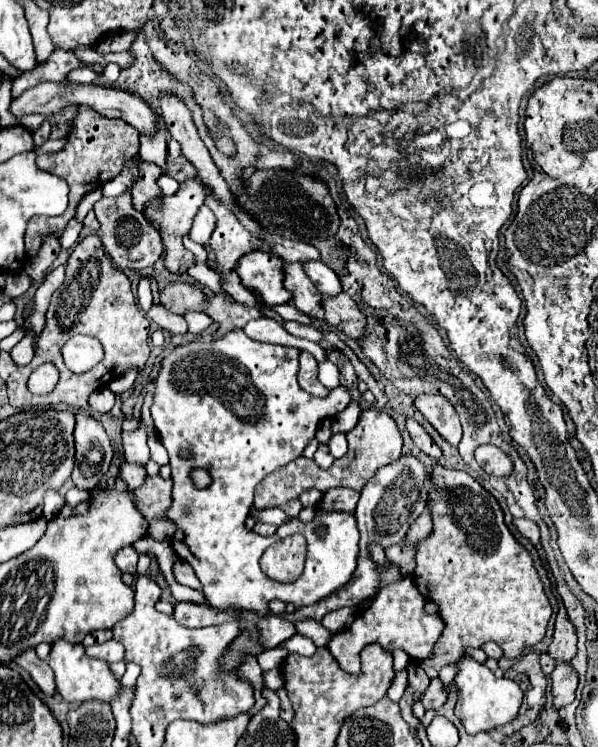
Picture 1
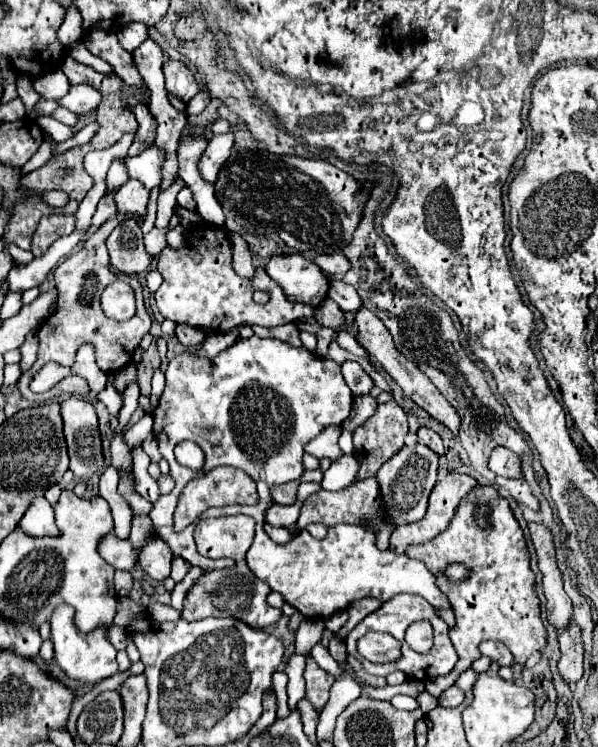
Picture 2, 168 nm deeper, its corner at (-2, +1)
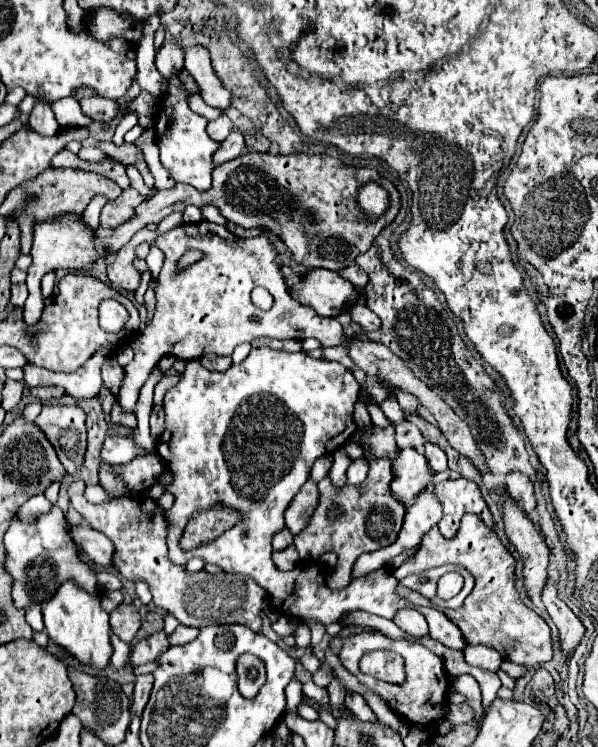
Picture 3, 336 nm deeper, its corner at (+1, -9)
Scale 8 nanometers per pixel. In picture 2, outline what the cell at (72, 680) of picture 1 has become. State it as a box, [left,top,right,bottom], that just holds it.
[52,606,118,684]

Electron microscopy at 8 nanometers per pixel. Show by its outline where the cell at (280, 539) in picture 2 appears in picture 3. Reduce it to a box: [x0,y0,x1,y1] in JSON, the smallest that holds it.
[273,546,299,570]

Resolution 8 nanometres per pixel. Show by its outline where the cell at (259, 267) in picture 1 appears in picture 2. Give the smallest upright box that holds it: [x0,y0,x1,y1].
[264,254,328,306]

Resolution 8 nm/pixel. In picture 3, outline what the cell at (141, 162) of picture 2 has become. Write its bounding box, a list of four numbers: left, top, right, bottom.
[155,68,219,190]

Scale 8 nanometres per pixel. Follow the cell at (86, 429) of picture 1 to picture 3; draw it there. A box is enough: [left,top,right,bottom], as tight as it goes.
[35,406,87,474]

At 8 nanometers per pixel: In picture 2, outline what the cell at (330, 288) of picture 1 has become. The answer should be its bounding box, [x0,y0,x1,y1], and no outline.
[328,276,362,312]

